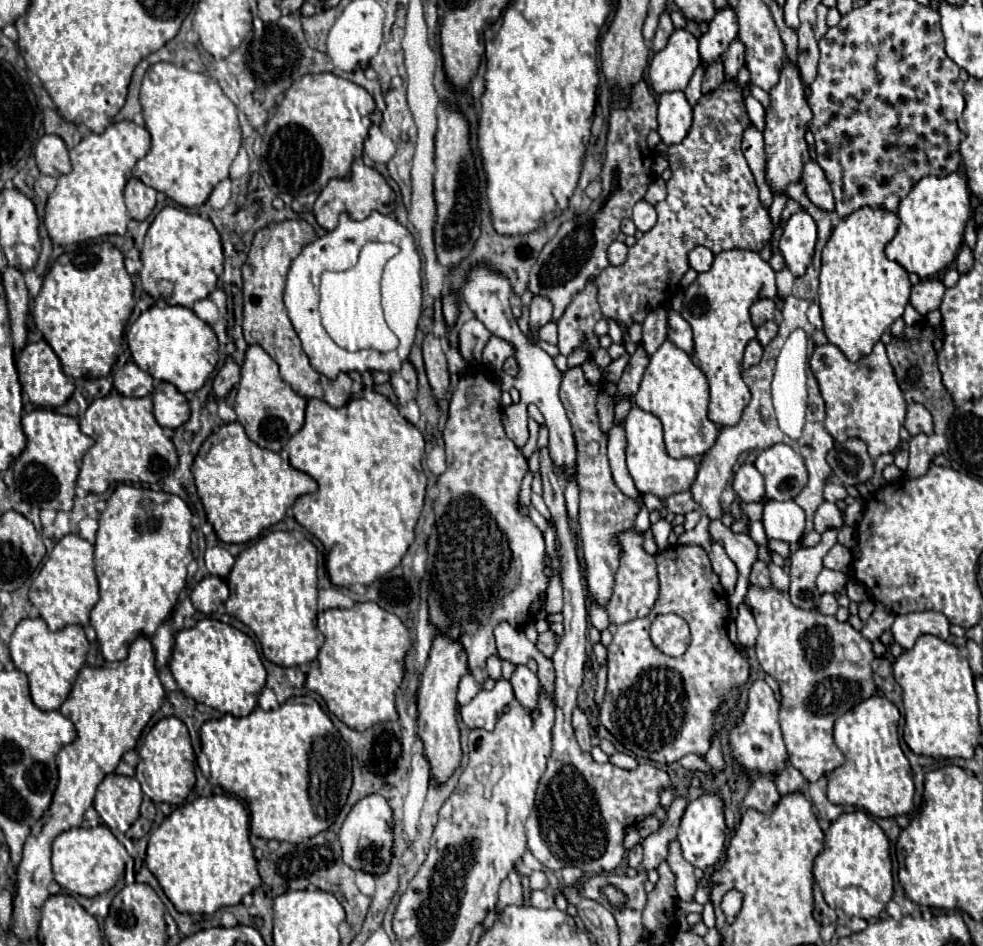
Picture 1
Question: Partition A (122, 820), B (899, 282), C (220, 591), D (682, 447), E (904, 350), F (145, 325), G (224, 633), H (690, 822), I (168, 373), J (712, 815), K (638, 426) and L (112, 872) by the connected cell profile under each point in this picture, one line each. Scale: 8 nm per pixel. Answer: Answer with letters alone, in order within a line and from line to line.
A
B
C
D
E
F I
G
H J
K
L

